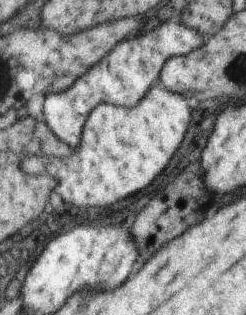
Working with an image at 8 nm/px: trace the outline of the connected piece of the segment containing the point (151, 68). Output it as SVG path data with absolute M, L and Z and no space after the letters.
M161 23L146 34L121 41L99 64L92 66L71 88L60 93L51 93L41 107L45 124L74 150L80 145L82 130L89 113L101 103L116 107L137 106L159 78L168 58L189 54L205 43L205 38L196 30L183 24Z

